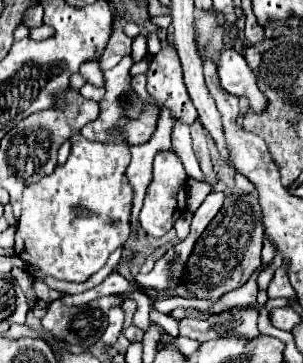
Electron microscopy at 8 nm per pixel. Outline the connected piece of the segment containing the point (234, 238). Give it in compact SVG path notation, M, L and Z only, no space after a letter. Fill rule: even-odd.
M230 194L224 200L222 210L208 224L206 232L194 244L190 260L184 266L182 284L196 298L218 300L222 294L236 290L248 282L252 272L260 266L262 250L262 212L254 194Z

